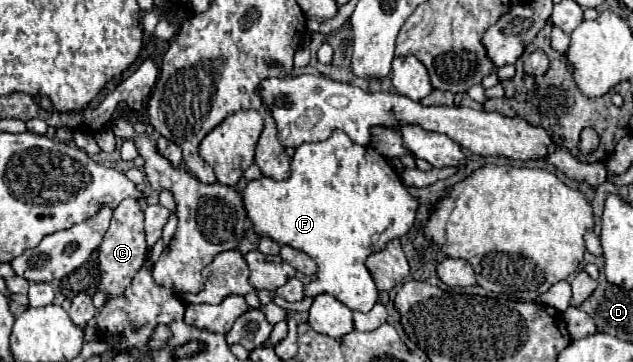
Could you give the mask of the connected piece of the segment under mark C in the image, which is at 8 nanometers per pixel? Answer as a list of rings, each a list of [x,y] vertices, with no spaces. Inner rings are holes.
[[[125,198],[115,210],[111,218],[111,226],[105,232],[105,238],[97,250],[99,254],[99,284],[97,290],[107,296],[107,300],[117,298],[125,292],[133,276],[139,272],[143,266],[147,252],[147,242],[145,242],[145,232],[143,232],[143,210],[135,198]]]

